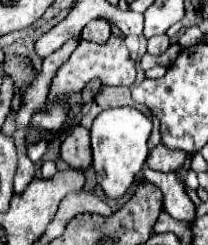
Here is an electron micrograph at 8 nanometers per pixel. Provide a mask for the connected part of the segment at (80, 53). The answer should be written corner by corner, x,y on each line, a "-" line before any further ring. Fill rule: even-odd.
111,33
107,43
81,41
77,45
77,49
71,53
71,57
53,75
51,85
49,85
49,93
45,99
45,109
33,113
29,127
39,129
39,131
41,129
45,129
45,131
63,129
67,113
69,113
69,97
73,93
79,93
93,79
99,79
99,81
103,81
103,85
113,85
113,87
129,87
135,83
135,61
131,59
123,37
117,37

